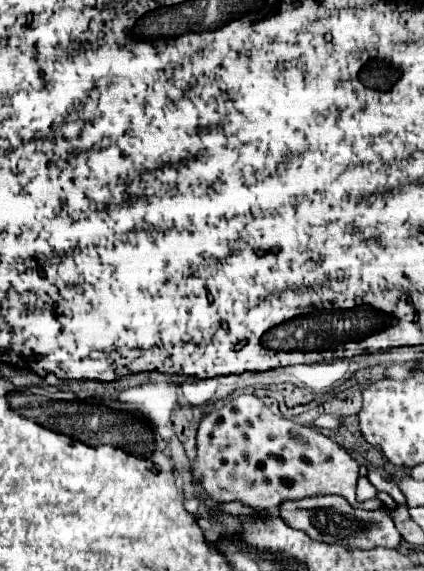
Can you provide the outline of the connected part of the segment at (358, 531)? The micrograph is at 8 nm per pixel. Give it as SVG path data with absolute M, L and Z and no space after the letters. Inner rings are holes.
M308 496L302 500L286 500L280 504L280 514L290 528L306 532L310 538L326 544L358 546L358 548L398 548L402 542L392 518L384 510L354 510L342 496Z

